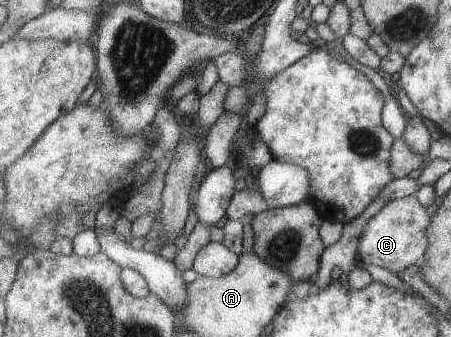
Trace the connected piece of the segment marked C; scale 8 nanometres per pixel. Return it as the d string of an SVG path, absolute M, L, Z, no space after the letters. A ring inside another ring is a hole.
M416 195L392 199L369 219L363 228L357 246L357 259L366 266L374 264L396 275L402 274L408 266L422 261L428 252L430 248L428 229L432 220L432 214L420 204Z

